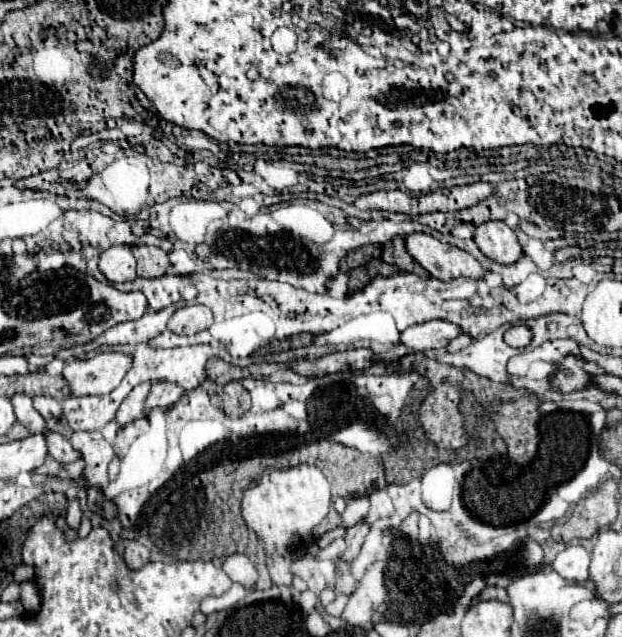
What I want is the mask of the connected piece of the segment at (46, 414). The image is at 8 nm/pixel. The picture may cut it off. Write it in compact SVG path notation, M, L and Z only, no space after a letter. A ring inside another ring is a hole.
M34 397L34 407L44 419L58 419L62 415L62 405L52 397Z

